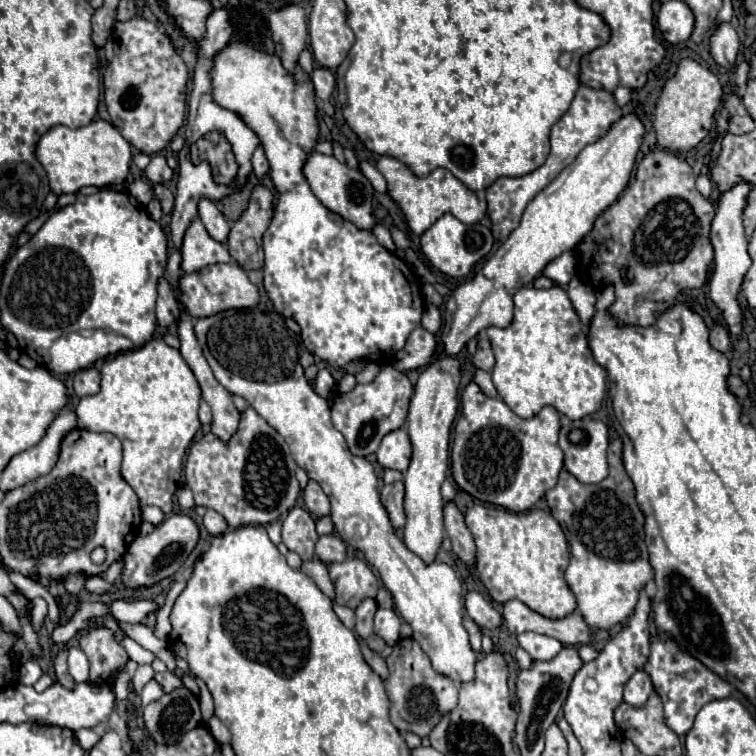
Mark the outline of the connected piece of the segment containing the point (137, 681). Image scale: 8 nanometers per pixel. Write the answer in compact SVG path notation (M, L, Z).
M148 664L138 666L138 670L136 670L134 678L132 678L134 690L136 690L136 692L140 692L140 690L144 688L144 684L146 684L148 680L152 680L152 678L154 678L154 670L152 670L152 666L148 666Z

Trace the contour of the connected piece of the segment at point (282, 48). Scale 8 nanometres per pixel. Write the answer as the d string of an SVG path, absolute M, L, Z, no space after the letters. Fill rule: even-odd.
M286 6L268 16L272 40L276 46L276 56L282 60L282 66L292 72L298 66L300 52L308 42L306 16L300 6Z

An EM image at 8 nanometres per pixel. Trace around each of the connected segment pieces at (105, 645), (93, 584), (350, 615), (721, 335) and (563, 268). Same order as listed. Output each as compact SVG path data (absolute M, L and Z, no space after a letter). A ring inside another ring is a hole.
M92 628L80 638L80 648L90 662L90 682L106 680L114 670L128 662L126 650L114 640L108 628Z
M90 576L90 578L86 578L84 588L86 588L88 592L94 592L94 594L102 594L102 592L110 590L108 582L106 582L102 576Z
M334 604L334 612L336 612L336 616L340 618L340 622L342 622L346 628L354 630L354 612L352 612L350 608L340 606L340 604Z
M716 324L712 330L710 330L710 346L714 348L714 350L718 350L718 352L728 352L730 348L732 348L732 342L730 342L730 336L728 336L728 332L726 332L726 328L724 326L720 326L720 324Z
M564 252L562 256L558 256L554 262L550 262L544 268L544 276L552 278L558 285L565 286L575 277L576 274L576 258L572 252Z

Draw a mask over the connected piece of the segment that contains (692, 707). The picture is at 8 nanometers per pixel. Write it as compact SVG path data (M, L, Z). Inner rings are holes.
M650 634L650 656L644 664L644 672L650 676L654 690L662 698L666 726L672 728L676 734L686 734L692 728L694 716L704 704L716 698L728 698L732 694L730 682L708 670L700 660L692 658L692 654L682 650L674 638L662 640L658 634Z

